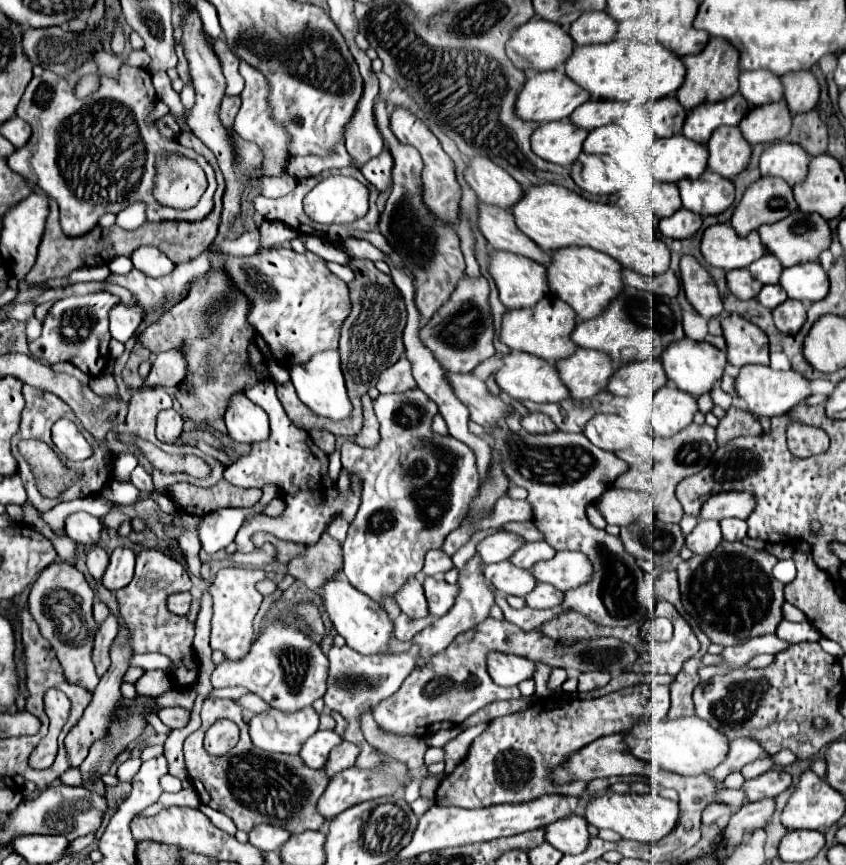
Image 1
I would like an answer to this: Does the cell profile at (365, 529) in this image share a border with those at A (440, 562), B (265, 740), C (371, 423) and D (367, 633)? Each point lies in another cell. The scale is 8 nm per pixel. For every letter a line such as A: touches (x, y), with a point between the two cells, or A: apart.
A: touches (424, 558)
B: apart
C: touches (378, 430)
D: touches (361, 591)

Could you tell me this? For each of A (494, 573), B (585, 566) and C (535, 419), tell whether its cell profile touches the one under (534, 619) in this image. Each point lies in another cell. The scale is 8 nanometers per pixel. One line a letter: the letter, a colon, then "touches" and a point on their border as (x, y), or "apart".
A: touches (500, 592)
B: touches (588, 559)
C: touches (538, 433)

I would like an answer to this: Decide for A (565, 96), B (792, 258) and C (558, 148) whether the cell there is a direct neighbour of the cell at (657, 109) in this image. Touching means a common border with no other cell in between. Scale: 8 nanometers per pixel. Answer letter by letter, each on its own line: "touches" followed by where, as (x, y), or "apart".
A: apart
B: apart
C: apart

